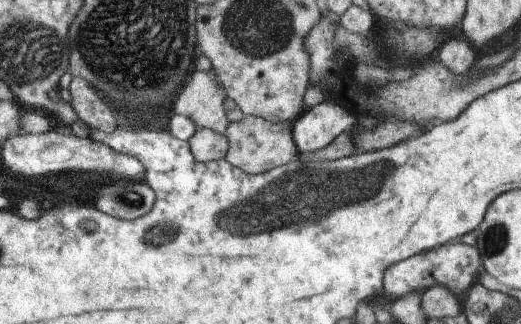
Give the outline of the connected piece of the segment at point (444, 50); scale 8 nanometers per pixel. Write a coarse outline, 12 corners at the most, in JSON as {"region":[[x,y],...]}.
{"region":[[465,39],[443,43],[436,57],[451,73],[465,74],[478,52]]}

